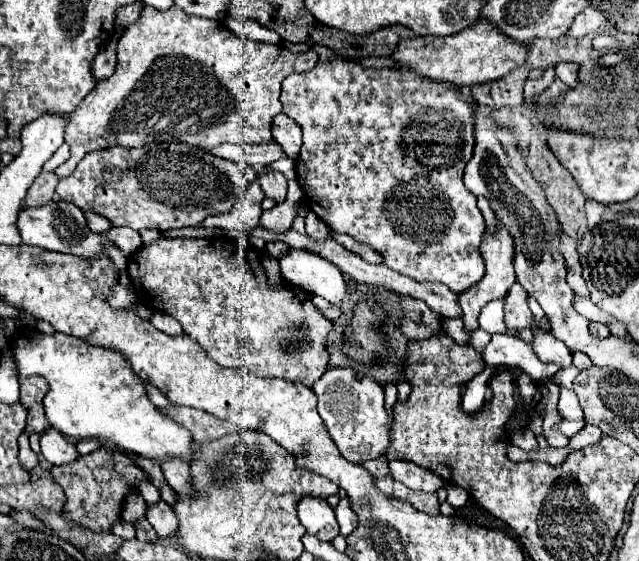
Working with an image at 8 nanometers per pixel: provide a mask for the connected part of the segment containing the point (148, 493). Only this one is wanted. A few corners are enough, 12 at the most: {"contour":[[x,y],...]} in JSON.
{"contour":[[144,480],[138,482],[139,491],[147,504],[160,499],[159,490]]}

